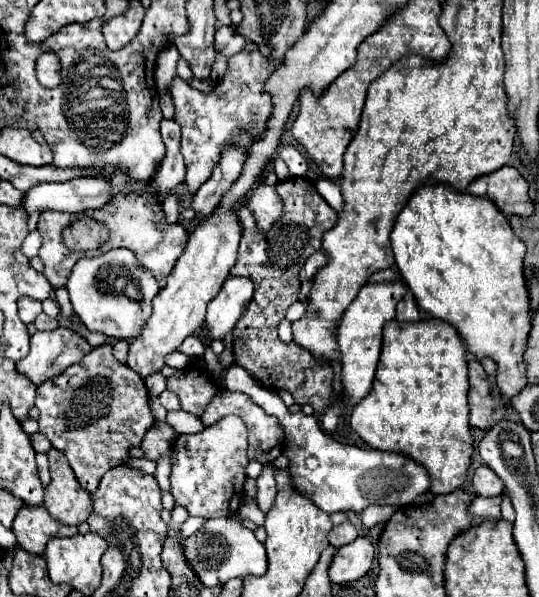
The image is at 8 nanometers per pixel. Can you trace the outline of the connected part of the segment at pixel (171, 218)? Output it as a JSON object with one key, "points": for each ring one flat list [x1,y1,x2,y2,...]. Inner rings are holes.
{"points":[[166,194,162,206,164,206,166,222,169,224,178,222,180,214,180,200,178,200,178,196,176,194]]}

